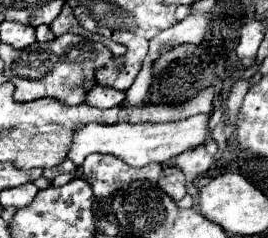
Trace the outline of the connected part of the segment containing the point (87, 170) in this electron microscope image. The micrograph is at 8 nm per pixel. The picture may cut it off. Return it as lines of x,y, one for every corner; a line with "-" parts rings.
91,153
85,157
83,165
83,179
91,185
97,197
113,195
121,189
123,183
131,181
157,181
163,177
163,167
159,163
151,163
145,167
131,167
119,157
105,155
105,153

